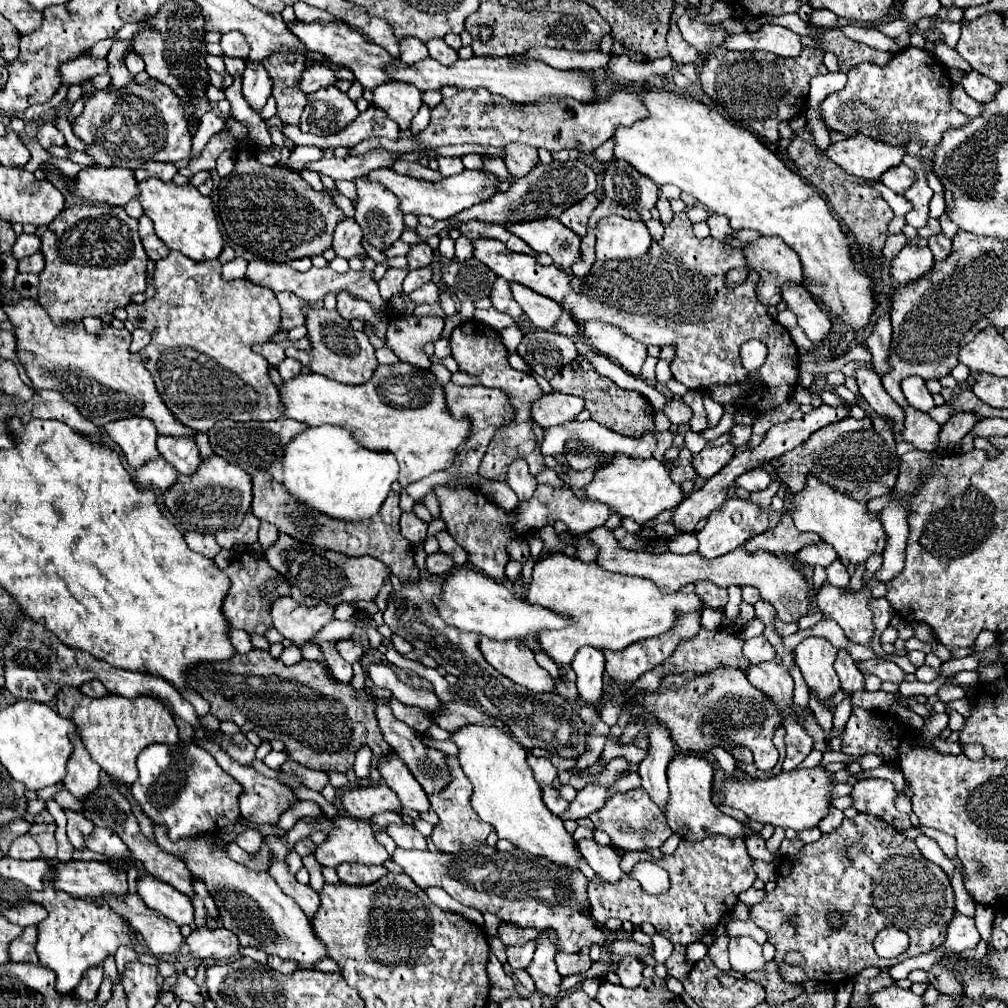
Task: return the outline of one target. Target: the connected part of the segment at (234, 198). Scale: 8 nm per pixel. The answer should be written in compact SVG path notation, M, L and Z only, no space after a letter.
M252 151L238 153L234 171L222 179L218 213L236 245L274 263L322 255L332 247L334 229L344 219L330 195L314 191L300 173L264 167Z

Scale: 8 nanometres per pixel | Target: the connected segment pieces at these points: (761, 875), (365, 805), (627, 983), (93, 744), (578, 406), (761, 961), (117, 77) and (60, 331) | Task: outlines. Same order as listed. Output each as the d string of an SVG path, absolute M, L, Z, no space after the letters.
M753 860L753 869L757 878L761 879L764 883L768 881L776 881L777 874L774 867L762 860Z
M386 785L354 787L342 795L342 803L350 817L364 819L364 821L370 821L374 815L384 811L394 811L394 813L402 811L396 793Z
M622 957L620 963L618 963L618 969L616 969L616 975L620 977L620 983L624 987L638 987L640 981L642 981L642 969L644 969L644 963L636 957Z
M64 687L64 691L58 695L56 707L62 717L70 717L76 723L82 745L86 747L90 757L100 765L100 769L126 785L132 785L138 777L136 757L142 749L152 743L176 745L180 741L172 713L168 713L160 701L148 699L146 695L134 701L124 699L120 695L104 695L100 699L92 699L80 695L76 687Z
M548 393L532 405L532 419L548 429L554 425L570 423L584 409L584 399L564 393Z
M730 937L728 951L730 951L730 965L740 973L760 971L766 965L762 945L758 945L754 939L746 939L738 945L738 937Z
M116 41L108 53L108 61L110 61L110 67L108 67L110 85L108 87L114 91L120 91L128 87L130 83L134 83L134 75L128 71L126 63L122 61L124 51L128 51L128 41Z
M22 299L20 303L4 305L4 311L6 311L10 323L14 325L14 335L16 335L16 343L18 343L18 357L20 357L22 365L26 365L26 373L38 389L60 391L70 403L74 403L78 407L80 413L84 413L88 419L92 419L92 423L96 423L98 427L104 427L104 423L112 423L118 419L142 415L156 425L160 435L192 437L192 439L198 435L194 429L184 427L172 415L172 411L168 407L164 407L164 401L158 395L154 379L152 379L150 371L144 367L142 357L138 353L128 351L130 333L126 329L106 327L98 335L88 335L82 325L80 327L56 327L50 321L50 317L46 315L46 311L38 303L34 303L34 299Z

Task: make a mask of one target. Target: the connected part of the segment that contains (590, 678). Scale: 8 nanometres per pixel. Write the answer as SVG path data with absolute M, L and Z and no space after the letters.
M582 647L574 661L572 661L572 669L576 671L578 679L578 691L580 697L592 705L592 707L600 707L602 705L602 675L604 675L604 653L594 649L594 647Z

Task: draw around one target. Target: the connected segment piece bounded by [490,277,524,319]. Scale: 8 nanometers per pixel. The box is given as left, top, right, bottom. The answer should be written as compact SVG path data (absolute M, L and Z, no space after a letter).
M500 277L496 279L496 283L494 283L494 287L492 287L490 299L492 299L492 305L494 305L500 313L510 315L512 319L520 319L520 315L524 313L522 307L514 301L512 291L510 291L510 283L508 283L506 279L500 279Z

